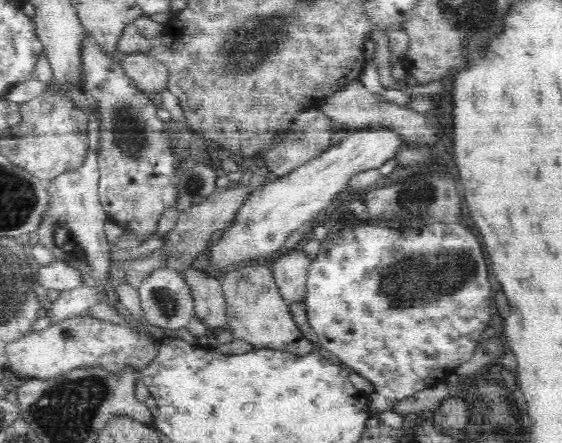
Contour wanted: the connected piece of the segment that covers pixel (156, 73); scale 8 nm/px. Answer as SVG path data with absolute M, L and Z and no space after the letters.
M134 53L118 61L125 75L129 76L141 92L149 94L165 90L170 73L167 66L159 60L149 54Z

